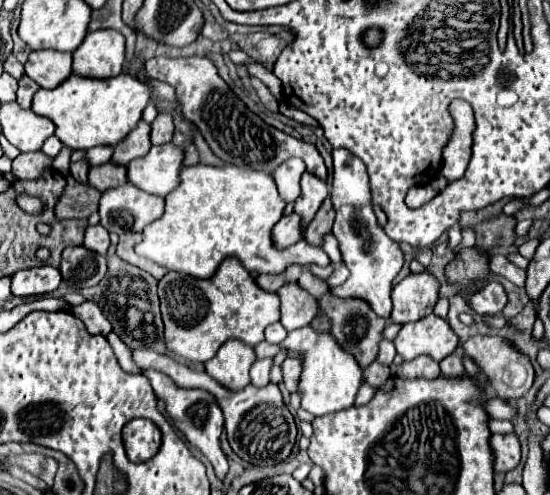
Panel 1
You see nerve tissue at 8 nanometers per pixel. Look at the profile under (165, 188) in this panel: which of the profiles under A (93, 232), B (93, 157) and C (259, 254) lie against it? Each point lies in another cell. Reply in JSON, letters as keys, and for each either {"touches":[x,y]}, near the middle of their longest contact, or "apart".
{"A":"apart","B":"apart","C":{"touches":[177,184]}}

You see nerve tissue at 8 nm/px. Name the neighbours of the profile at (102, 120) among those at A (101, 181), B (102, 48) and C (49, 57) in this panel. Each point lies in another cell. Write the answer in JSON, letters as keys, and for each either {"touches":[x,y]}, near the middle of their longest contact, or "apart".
{"A":"apart","B":{"touches":[94,77]},"C":{"touches":[56,86]}}

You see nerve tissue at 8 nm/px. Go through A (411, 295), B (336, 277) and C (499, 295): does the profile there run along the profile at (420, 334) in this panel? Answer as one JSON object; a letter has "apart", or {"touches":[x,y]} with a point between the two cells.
{"A":{"touches":[417,320]},"B":"apart","C":"apart"}

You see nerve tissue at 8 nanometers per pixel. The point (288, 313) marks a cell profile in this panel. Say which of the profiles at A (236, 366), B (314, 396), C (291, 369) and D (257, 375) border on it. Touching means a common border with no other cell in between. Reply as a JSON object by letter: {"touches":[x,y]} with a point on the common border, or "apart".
{"A":"apart","B":{"touches":[299,328]},"C":"apart","D":"apart"}

